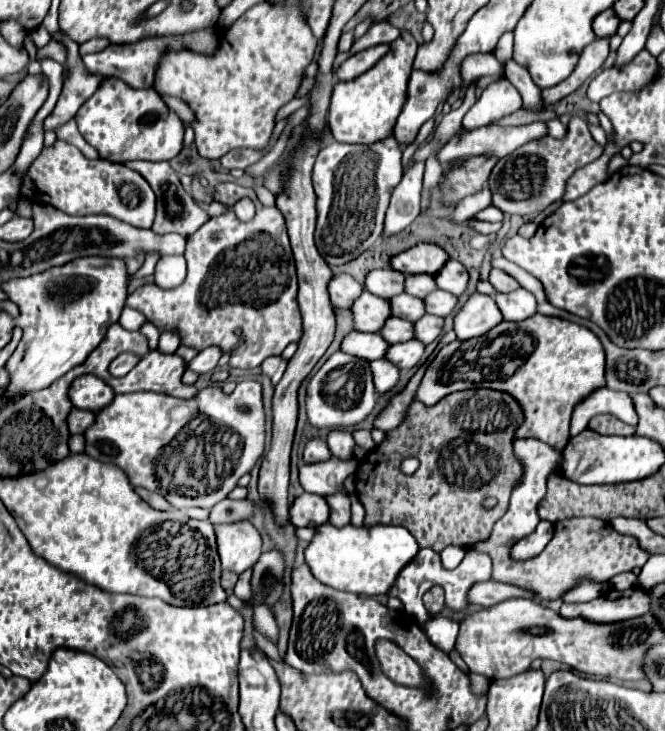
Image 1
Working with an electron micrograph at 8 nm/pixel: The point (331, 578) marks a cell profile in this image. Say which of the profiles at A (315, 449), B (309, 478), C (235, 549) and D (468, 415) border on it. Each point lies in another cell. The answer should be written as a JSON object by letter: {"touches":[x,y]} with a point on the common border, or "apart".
{"A":"apart","B":"apart","C":"apart","D":{"touches":[396,525]}}

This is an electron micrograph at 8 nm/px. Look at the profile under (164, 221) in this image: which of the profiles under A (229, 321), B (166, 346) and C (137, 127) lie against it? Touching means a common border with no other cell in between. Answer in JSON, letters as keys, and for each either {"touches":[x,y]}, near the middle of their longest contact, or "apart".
{"A":{"touches":[198,227]},"B":"apart","C":{"touches":[147,160]}}

